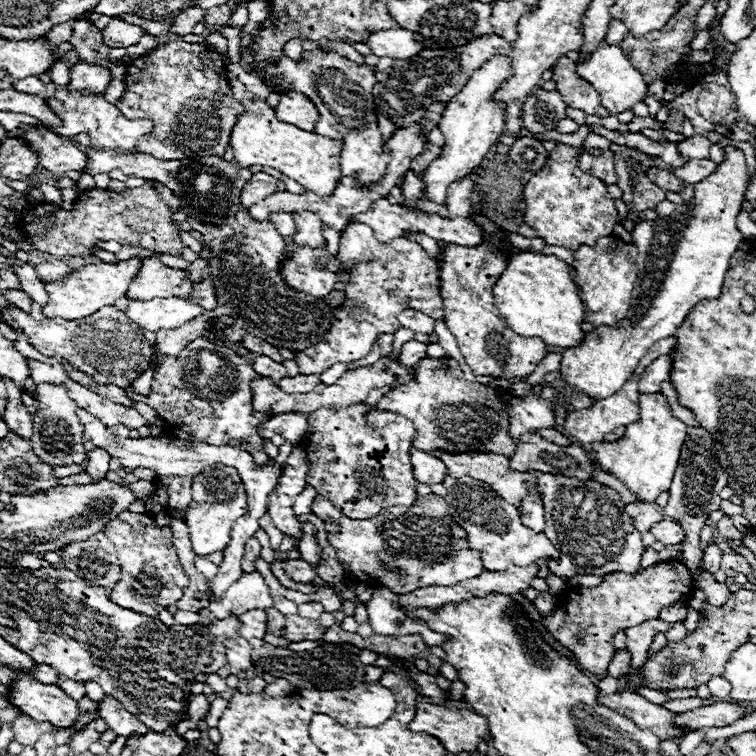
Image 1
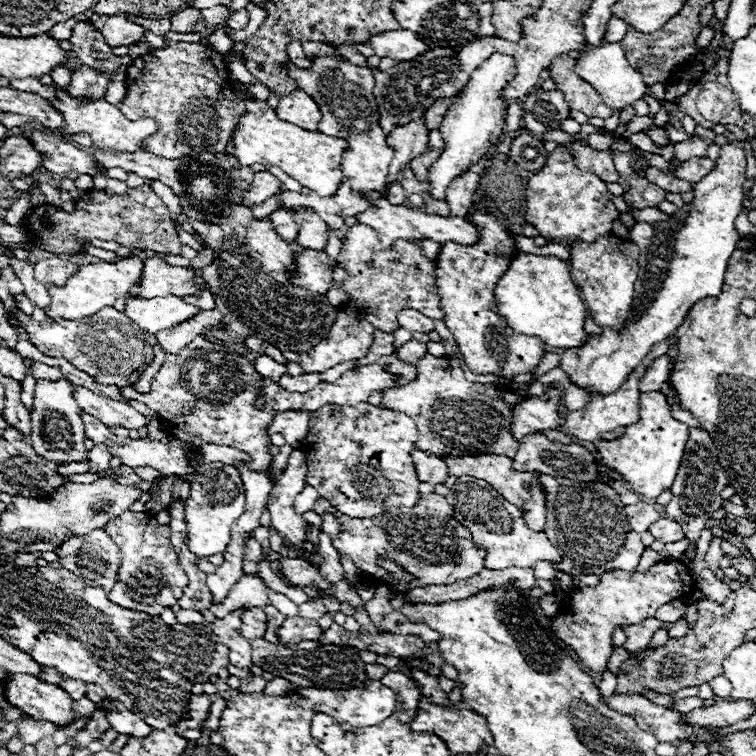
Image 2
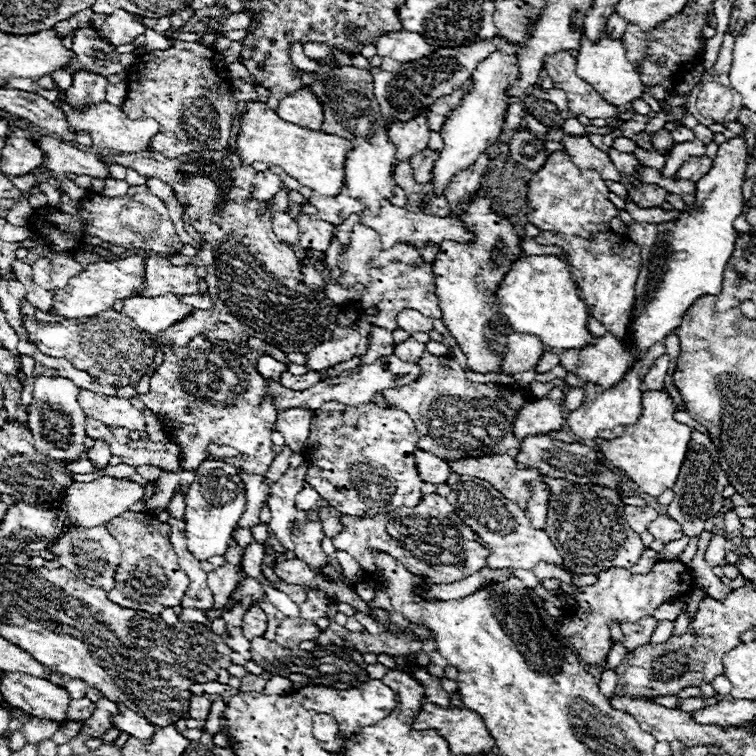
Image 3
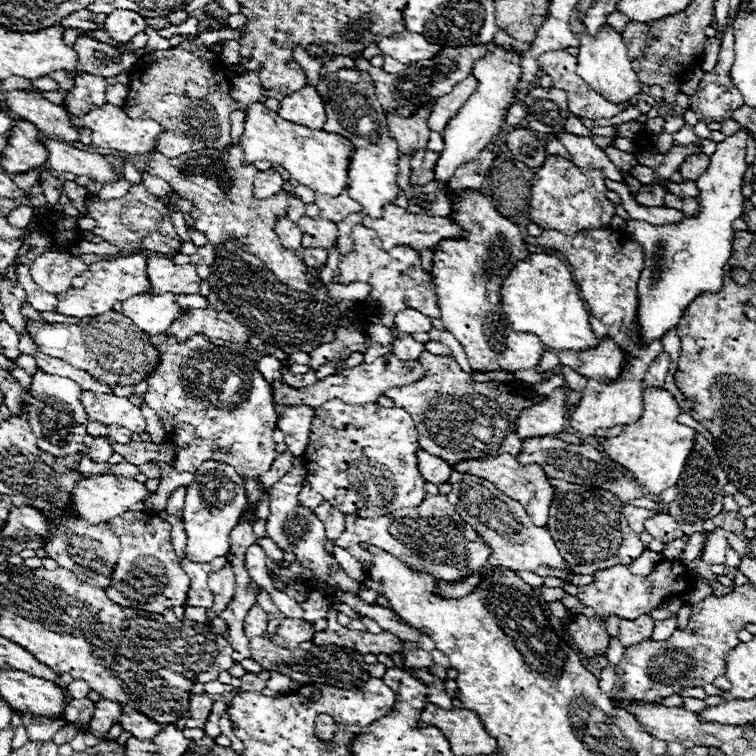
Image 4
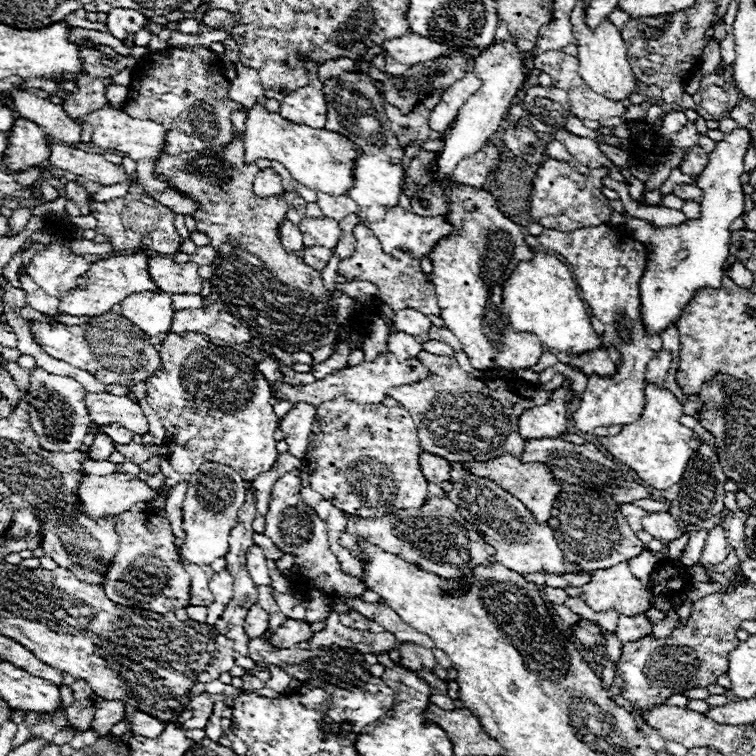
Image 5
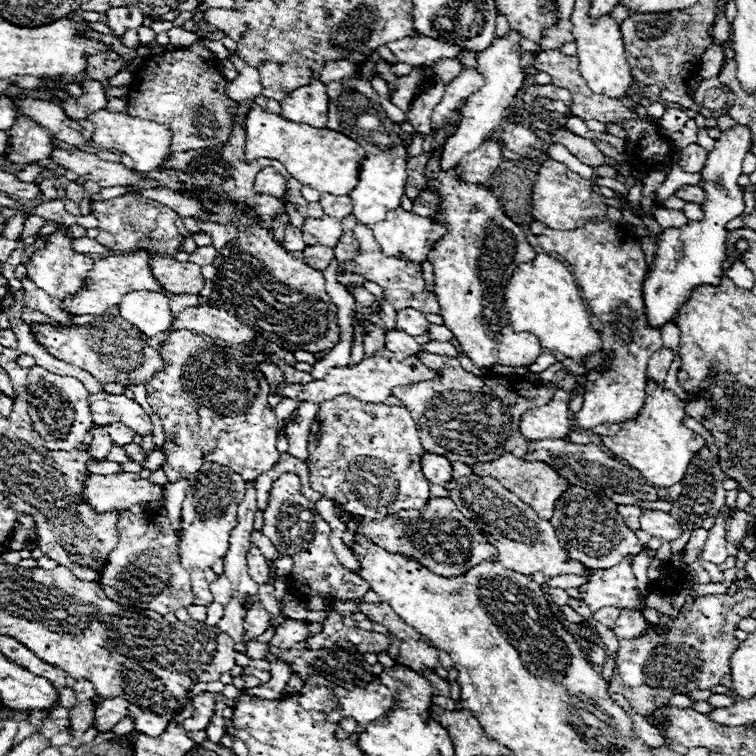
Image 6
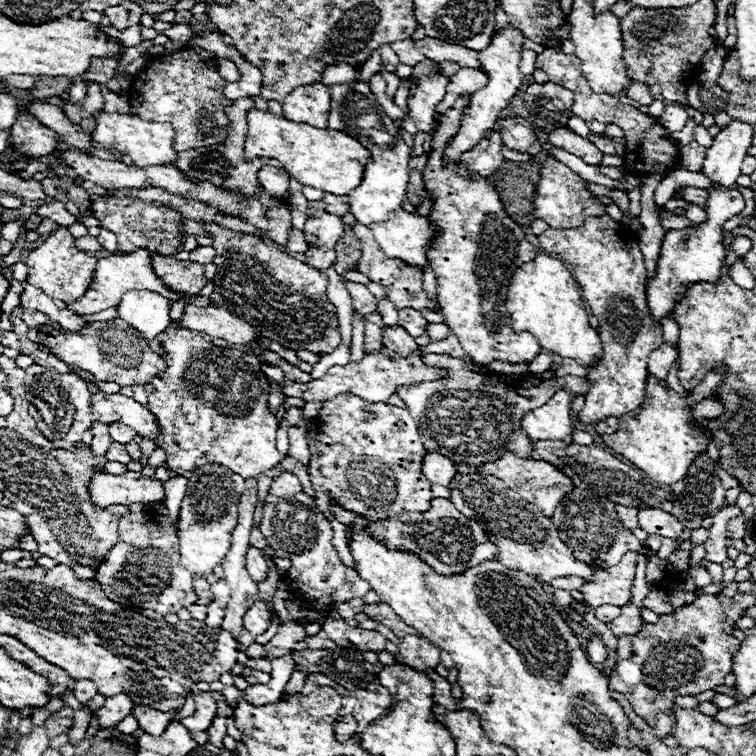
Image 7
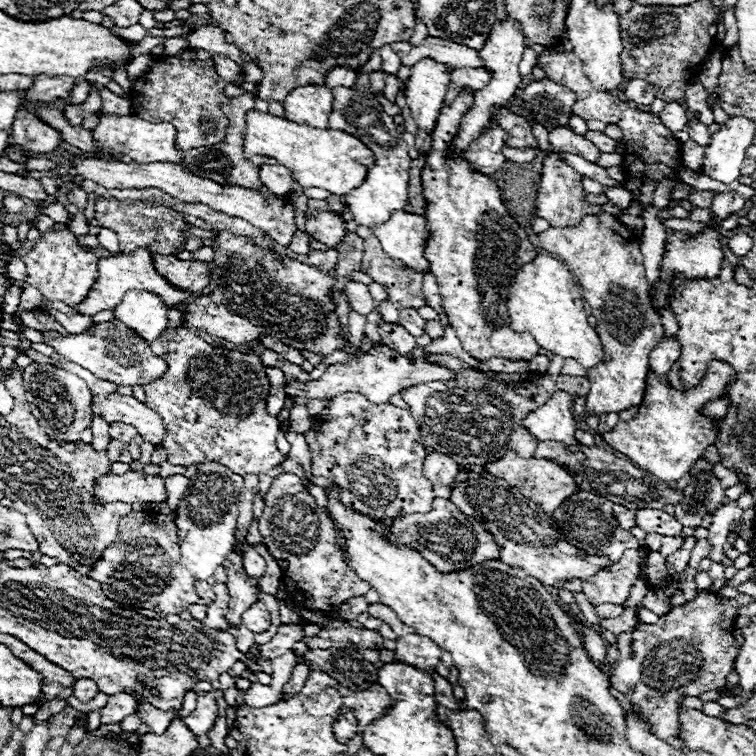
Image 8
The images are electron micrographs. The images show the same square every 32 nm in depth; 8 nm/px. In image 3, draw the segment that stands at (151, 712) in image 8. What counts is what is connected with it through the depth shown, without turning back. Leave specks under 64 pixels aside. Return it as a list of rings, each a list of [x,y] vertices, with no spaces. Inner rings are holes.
[[[118,704],[118,710],[120,712],[116,716],[112,716],[112,726],[114,728],[118,728],[120,732],[126,732],[126,734],[130,734],[138,740],[146,740],[154,734],[156,728],[152,724],[148,724],[146,718],[142,718],[136,712],[128,710],[124,704]]]

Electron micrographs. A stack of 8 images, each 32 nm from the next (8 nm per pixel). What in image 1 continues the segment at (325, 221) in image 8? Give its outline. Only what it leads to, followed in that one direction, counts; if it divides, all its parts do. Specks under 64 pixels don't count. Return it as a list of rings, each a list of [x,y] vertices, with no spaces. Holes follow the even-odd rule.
[[[294,212],[294,224],[296,224],[296,234],[292,236],[292,242],[296,246],[310,246],[318,248],[326,240],[322,236],[322,220],[312,214],[312,212]]]

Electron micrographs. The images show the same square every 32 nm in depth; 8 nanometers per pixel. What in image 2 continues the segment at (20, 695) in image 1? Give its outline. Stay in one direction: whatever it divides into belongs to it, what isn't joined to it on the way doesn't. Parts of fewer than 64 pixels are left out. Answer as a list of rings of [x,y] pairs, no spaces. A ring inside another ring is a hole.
[[[12,674],[6,682],[6,698],[34,720],[48,720],[60,728],[74,722],[72,698],[60,686],[46,684],[36,676]]]

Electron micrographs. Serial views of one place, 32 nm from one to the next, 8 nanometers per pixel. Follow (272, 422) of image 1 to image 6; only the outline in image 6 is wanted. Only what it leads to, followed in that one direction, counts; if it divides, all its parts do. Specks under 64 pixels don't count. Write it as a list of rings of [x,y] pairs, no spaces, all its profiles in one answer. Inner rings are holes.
[[[302,402],[296,408],[294,418],[284,420],[286,424],[282,426],[286,438],[288,438],[288,453],[294,458],[300,458],[306,462],[308,458],[308,434],[310,434],[310,424],[316,418],[318,412],[318,404],[308,404]]]

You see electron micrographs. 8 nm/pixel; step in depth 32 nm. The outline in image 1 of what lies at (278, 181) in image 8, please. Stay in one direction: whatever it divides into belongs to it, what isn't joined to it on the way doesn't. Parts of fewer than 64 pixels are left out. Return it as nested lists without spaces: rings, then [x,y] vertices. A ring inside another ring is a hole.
[[[258,172],[252,176],[252,180],[248,184],[244,184],[244,192],[240,194],[240,206],[242,208],[250,208],[252,204],[264,200],[266,196],[276,192],[276,178],[268,176],[264,172]]]

